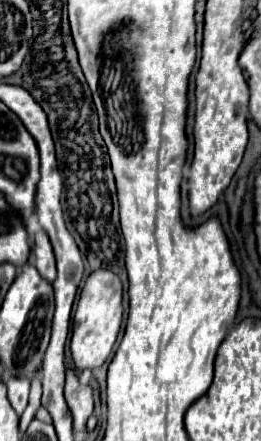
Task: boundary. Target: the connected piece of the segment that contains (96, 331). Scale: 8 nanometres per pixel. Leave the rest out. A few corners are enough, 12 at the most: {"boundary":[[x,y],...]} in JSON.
{"boundary":[[111,270],[85,280],[69,344],[77,370],[109,358],[123,316]]}

